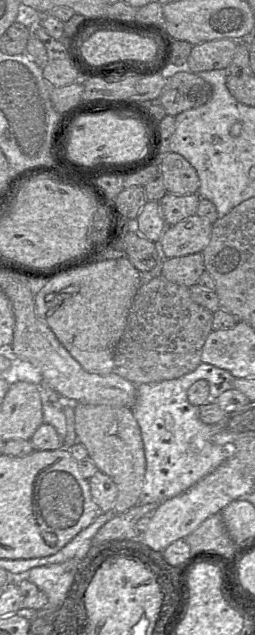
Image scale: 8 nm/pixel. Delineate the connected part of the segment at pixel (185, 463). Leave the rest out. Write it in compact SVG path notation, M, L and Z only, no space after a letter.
M201 362L194 371L179 378L137 384L137 397L132 412L140 427L146 457L144 485L137 505L158 505L185 492L234 455L236 448L233 444L217 445L211 441L211 426L200 420L200 407L194 406L188 401L189 387L201 379L208 381L210 386L209 402L213 402L223 392L233 389L236 378L225 369Z

